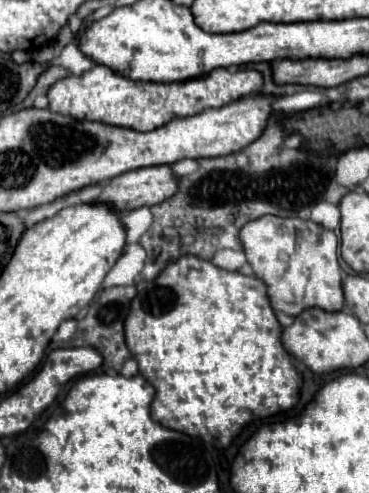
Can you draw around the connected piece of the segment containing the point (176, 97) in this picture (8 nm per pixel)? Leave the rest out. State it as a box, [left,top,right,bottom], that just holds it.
[47,64,263,132]

